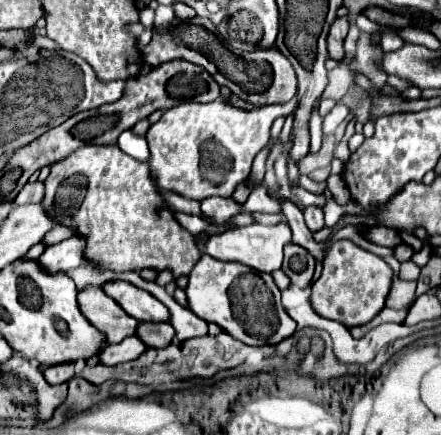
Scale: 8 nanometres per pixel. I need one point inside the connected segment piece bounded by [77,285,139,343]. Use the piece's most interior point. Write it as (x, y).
(107, 316)

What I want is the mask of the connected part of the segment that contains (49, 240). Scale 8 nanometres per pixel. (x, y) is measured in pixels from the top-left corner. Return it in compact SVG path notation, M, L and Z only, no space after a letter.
M57 224L56 227L52 228L43 238L42 242L46 246L53 245L55 243L61 242L75 234L75 231L70 227L65 227Z

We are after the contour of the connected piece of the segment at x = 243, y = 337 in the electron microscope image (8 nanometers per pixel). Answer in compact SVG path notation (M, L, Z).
M203 255L197 267L193 267L187 285L189 309L207 323L217 323L225 333L245 345L277 345L295 333L295 321L283 309L279 309L279 289L273 291L273 281L261 277L259 271L241 263L221 263Z

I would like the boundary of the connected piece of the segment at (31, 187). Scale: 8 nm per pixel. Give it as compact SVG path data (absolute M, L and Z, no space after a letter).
M35 181L35 183L27 183L21 193L17 195L15 203L21 205L21 203L41 203L41 197L43 197L43 183Z

